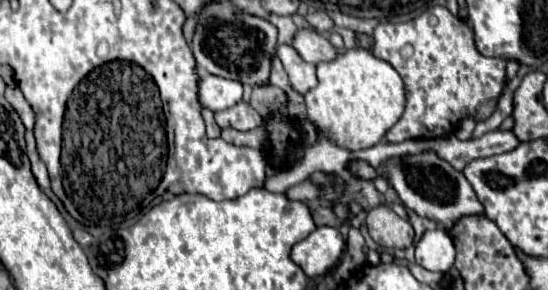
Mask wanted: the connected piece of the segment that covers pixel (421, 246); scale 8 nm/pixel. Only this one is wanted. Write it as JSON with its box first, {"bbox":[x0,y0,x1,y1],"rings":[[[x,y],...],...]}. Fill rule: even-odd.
{"bbox":[415,229,455,271],"rings":[[[443,229],[427,231],[415,247],[415,261],[427,271],[449,271],[455,263],[455,245]]]}

